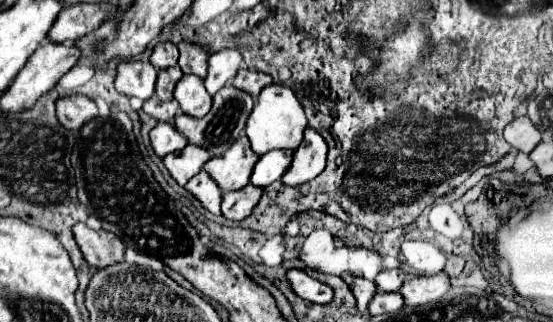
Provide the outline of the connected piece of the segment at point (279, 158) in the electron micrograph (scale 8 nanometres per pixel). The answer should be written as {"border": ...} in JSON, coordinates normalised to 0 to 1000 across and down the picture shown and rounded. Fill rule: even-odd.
{"border":[[[499,463],[499,469],[470,488],[467,506],[459,512],[452,568],[463,581],[485,581],[499,556],[506,556],[514,525],[521,525],[521,512],[528,500],[528,475],[532,469],[524,469],[524,463]]]}

